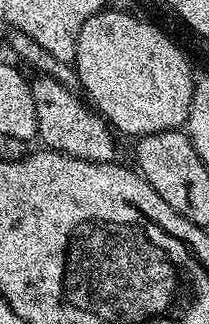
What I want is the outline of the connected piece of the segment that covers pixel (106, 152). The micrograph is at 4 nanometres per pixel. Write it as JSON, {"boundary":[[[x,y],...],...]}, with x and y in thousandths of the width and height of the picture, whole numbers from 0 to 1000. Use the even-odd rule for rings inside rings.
{"boundary":[[[191,235],[167,250],[148,256],[148,269],[163,296],[163,346],[182,358],[172,410],[187,435],[211,435],[196,441],[234,463],[330,475],[373,494],[541,497],[536,423],[545,423],[545,404],[493,361],[455,336],[426,333],[416,324],[402,330],[344,293],[359,287],[278,247]]]}

